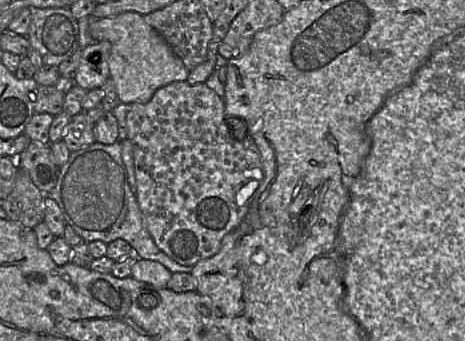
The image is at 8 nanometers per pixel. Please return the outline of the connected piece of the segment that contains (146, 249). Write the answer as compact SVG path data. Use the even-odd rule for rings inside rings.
M118 103L113 107L111 112L118 123L118 137L116 141L113 144L103 144L95 141L86 147L71 152L68 160L60 168L55 187L49 194L46 194L46 196L49 196L58 203L67 225L70 226L84 242L103 241L109 244L114 240L123 239L130 244L135 257L157 261L165 266L171 273L191 273L191 266L185 266L175 262L157 247L148 232L135 193L128 183L127 173L122 160L123 142L127 139L126 115L128 111L129 104Z

